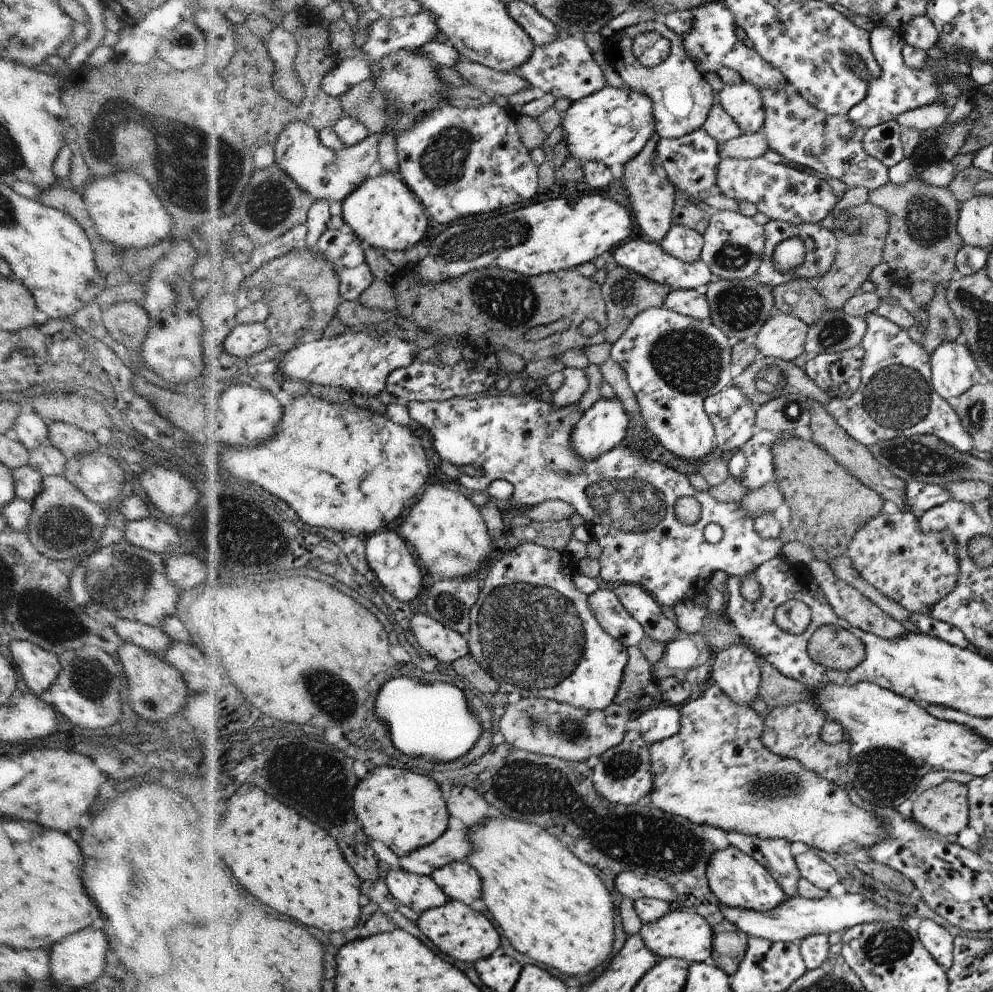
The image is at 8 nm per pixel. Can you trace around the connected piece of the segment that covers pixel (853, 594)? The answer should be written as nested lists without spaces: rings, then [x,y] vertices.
[[[814,559],[808,565],[811,574],[814,576],[816,582],[823,588],[823,593],[826,595],[827,600],[831,603],[835,613],[841,619],[844,619],[848,624],[860,628],[860,630],[879,635],[880,638],[892,640],[892,638],[900,638],[907,633],[904,624],[886,614],[879,606],[876,606],[869,598],[866,598],[859,590],[850,586],[847,582],[840,580],[830,568],[830,564],[824,560]]]

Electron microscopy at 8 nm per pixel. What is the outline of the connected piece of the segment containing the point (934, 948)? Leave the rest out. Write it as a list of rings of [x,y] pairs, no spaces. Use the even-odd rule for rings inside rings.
[[[926,919],[920,922],[917,934],[920,934],[920,942],[931,951],[935,959],[945,969],[949,969],[953,963],[952,934],[934,920]]]

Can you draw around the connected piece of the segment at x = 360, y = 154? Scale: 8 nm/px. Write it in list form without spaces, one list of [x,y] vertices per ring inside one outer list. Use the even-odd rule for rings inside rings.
[[[292,122],[283,129],[282,136],[276,142],[277,163],[306,190],[315,201],[330,200],[344,204],[360,186],[364,186],[372,174],[372,166],[381,161],[380,143],[383,133],[369,136],[362,144],[344,150],[332,150],[322,142],[318,132],[308,122]]]

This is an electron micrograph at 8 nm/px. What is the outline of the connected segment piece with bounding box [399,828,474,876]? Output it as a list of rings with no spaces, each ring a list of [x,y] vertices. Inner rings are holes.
[[[452,828],[434,844],[428,844],[414,854],[400,857],[400,868],[412,874],[432,876],[444,866],[465,861],[472,852],[474,846],[468,840],[468,828]]]

